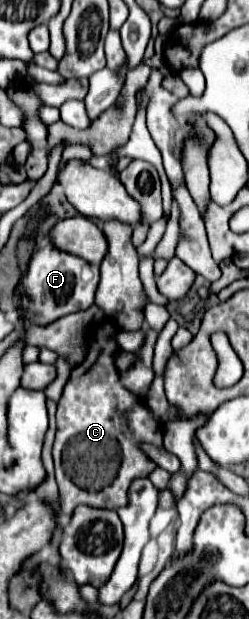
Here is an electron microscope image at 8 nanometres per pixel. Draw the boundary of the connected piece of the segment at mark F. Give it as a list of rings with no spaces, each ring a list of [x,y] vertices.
[[[47,242],[33,254],[27,276],[21,282],[21,288],[27,292],[31,300],[31,306],[27,308],[29,320],[33,324],[43,326],[71,312],[91,308],[97,284],[99,284],[99,266],[93,266],[87,260],[77,258],[75,254],[57,250],[51,242]]]

